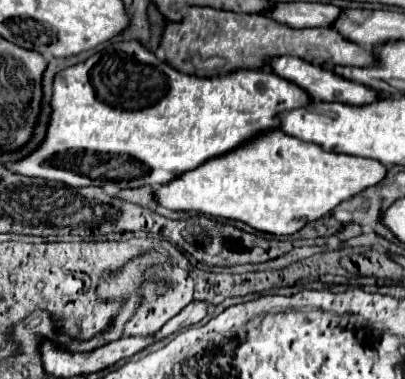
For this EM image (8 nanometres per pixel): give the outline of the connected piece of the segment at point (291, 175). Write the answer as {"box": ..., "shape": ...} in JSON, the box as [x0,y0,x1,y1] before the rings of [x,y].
{"box":[156,130,386,236],"shape":[[[280,130],[266,132],[254,138],[254,142],[248,142],[248,146],[242,146],[242,150],[234,150],[230,154],[224,154],[222,158],[212,158],[210,162],[204,162],[202,166],[182,174],[182,178],[160,186],[156,190],[156,200],[170,210],[196,210],[216,218],[240,220],[258,232],[268,232],[274,236],[292,236],[306,224],[332,214],[332,210],[340,202],[350,200],[362,190],[382,182],[386,178],[386,172],[386,166],[378,160],[326,152],[318,144],[304,142]]]}

